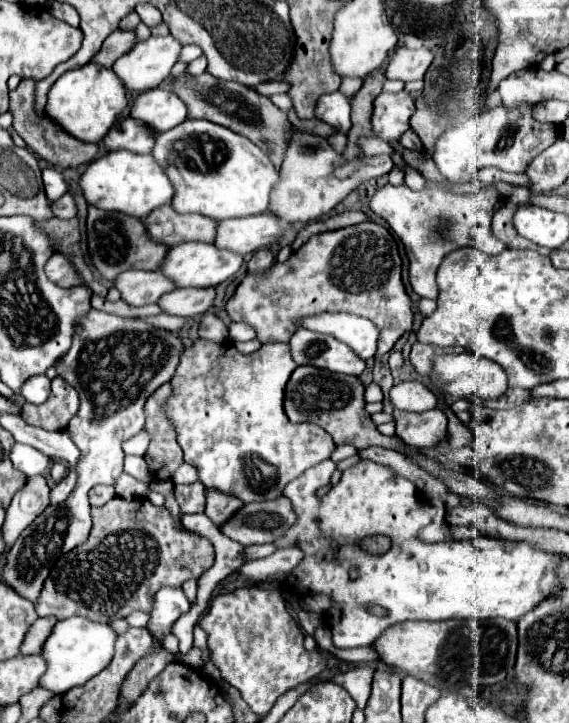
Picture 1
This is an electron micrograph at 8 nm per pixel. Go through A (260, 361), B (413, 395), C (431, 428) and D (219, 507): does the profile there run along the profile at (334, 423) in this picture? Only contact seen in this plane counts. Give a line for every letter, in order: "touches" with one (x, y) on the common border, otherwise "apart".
A: touches (303, 422)
B: apart
C: touches (400, 440)
D: apart

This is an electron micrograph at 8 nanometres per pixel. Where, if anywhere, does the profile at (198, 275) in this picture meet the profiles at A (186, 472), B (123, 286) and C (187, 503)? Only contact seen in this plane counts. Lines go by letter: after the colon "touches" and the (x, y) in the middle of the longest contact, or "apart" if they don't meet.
A: apart
B: touches (170, 277)
C: apart

